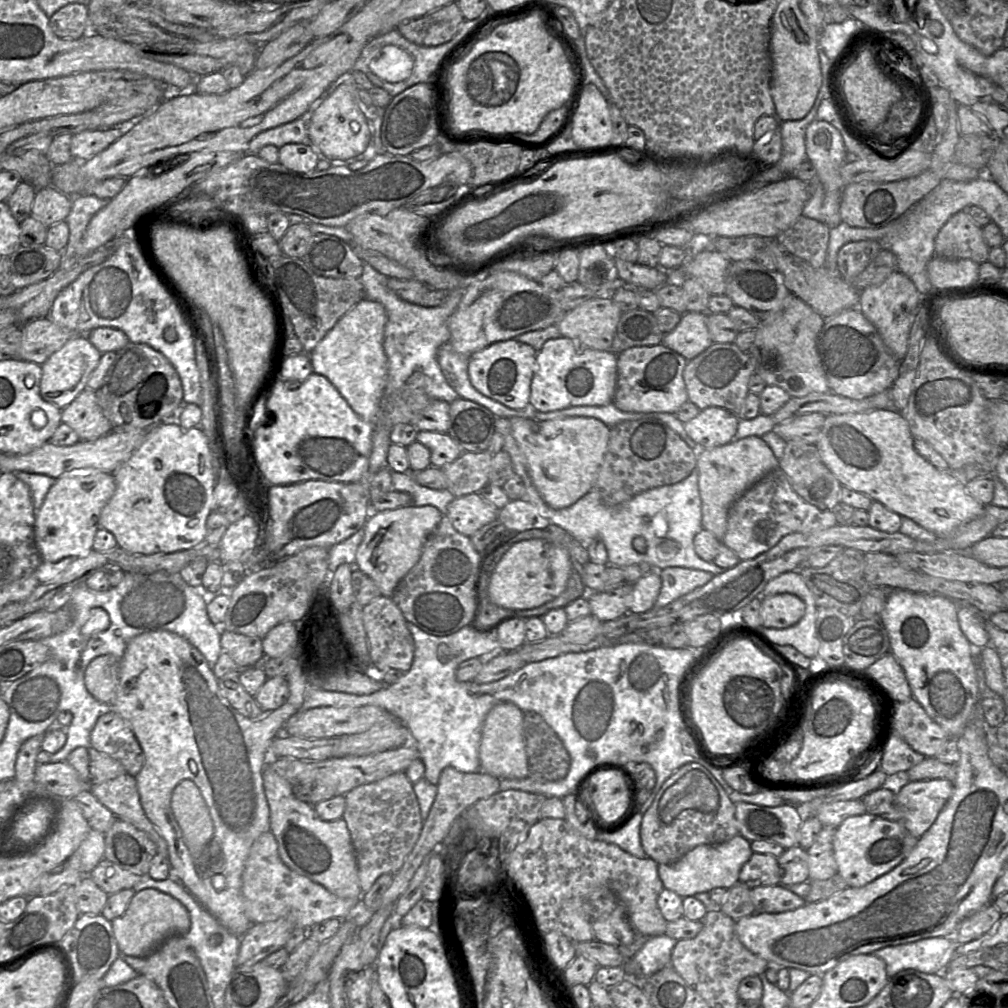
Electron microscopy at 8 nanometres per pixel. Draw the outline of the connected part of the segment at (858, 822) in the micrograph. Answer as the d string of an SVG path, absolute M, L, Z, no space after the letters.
M864 813L845 819L837 828L833 840L837 873L848 887L862 887L899 865L916 845L918 839L910 835L900 821L890 821Z

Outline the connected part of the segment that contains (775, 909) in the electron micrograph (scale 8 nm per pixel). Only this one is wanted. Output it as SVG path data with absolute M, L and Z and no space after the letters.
M785 885L759 886L751 889L755 913L782 913L804 906L805 900L787 890Z

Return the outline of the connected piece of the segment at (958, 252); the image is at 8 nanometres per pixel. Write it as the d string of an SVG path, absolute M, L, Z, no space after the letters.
M965 211L957 212L938 232L934 255L946 259L970 259L978 264L987 262L990 247L985 243L982 228Z

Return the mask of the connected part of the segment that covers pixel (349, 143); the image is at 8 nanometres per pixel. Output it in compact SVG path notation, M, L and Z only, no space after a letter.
M351 84L339 85L314 111L309 122L309 136L329 159L347 160L363 154L370 141L367 118L353 97Z

